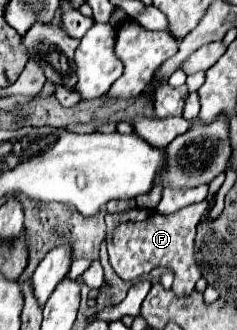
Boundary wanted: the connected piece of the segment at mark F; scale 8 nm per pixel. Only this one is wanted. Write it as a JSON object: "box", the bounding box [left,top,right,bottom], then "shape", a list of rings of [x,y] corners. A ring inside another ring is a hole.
{"box":[106,195,216,297],"shape":[[[216,195],[212,201],[192,203],[172,215],[162,217],[156,211],[130,209],[130,211],[108,213],[106,215],[106,243],[108,255],[114,271],[124,281],[134,281],[144,273],[150,273],[154,267],[170,267],[174,271],[174,293],[178,297],[190,295],[194,291],[196,281],[200,279],[198,265],[194,261],[194,233],[196,225],[216,203]]]}

